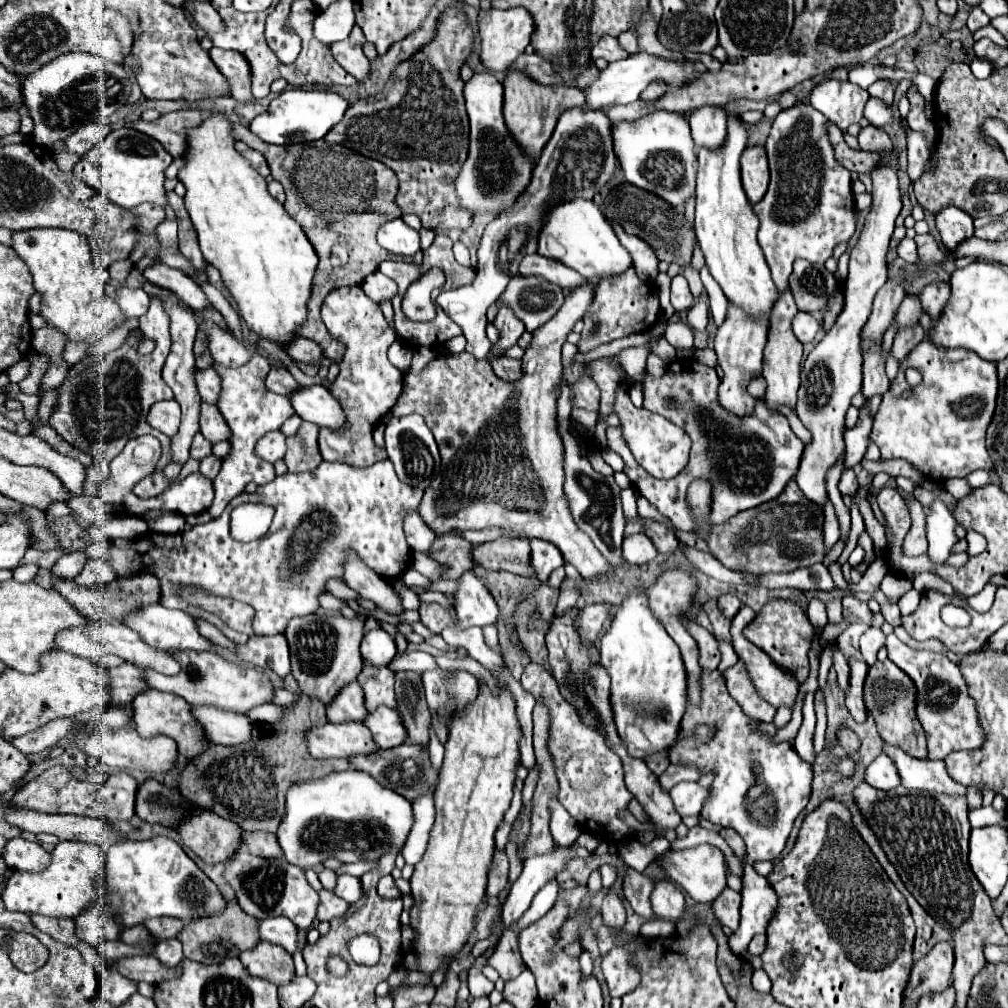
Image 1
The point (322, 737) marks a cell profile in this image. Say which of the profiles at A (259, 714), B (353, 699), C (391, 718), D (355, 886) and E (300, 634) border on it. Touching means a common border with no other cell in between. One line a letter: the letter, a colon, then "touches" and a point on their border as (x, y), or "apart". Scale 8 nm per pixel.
A: apart
B: touches (346, 721)
C: touches (371, 735)
D: apart
E: apart

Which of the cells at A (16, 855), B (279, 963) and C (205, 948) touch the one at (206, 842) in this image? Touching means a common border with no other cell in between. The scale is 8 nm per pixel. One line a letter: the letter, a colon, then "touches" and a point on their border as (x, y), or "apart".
A: apart
B: apart
C: apart

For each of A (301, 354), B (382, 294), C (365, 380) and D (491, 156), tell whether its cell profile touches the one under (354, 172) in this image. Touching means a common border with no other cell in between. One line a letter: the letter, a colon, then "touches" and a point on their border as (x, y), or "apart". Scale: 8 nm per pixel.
A: touches (315, 342)
B: touches (368, 275)
C: touches (325, 324)
D: apart

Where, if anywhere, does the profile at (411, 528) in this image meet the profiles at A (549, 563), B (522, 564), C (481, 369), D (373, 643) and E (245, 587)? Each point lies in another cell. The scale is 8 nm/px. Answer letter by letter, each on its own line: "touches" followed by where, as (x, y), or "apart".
A: apart
B: apart
C: touches (425, 524)
D: apart
E: touches (404, 532)

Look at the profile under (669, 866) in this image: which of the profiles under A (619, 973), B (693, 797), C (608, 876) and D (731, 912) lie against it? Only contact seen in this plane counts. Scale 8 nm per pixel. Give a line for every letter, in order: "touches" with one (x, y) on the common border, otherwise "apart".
A: apart
B: apart
C: apart
D: touches (719, 895)

